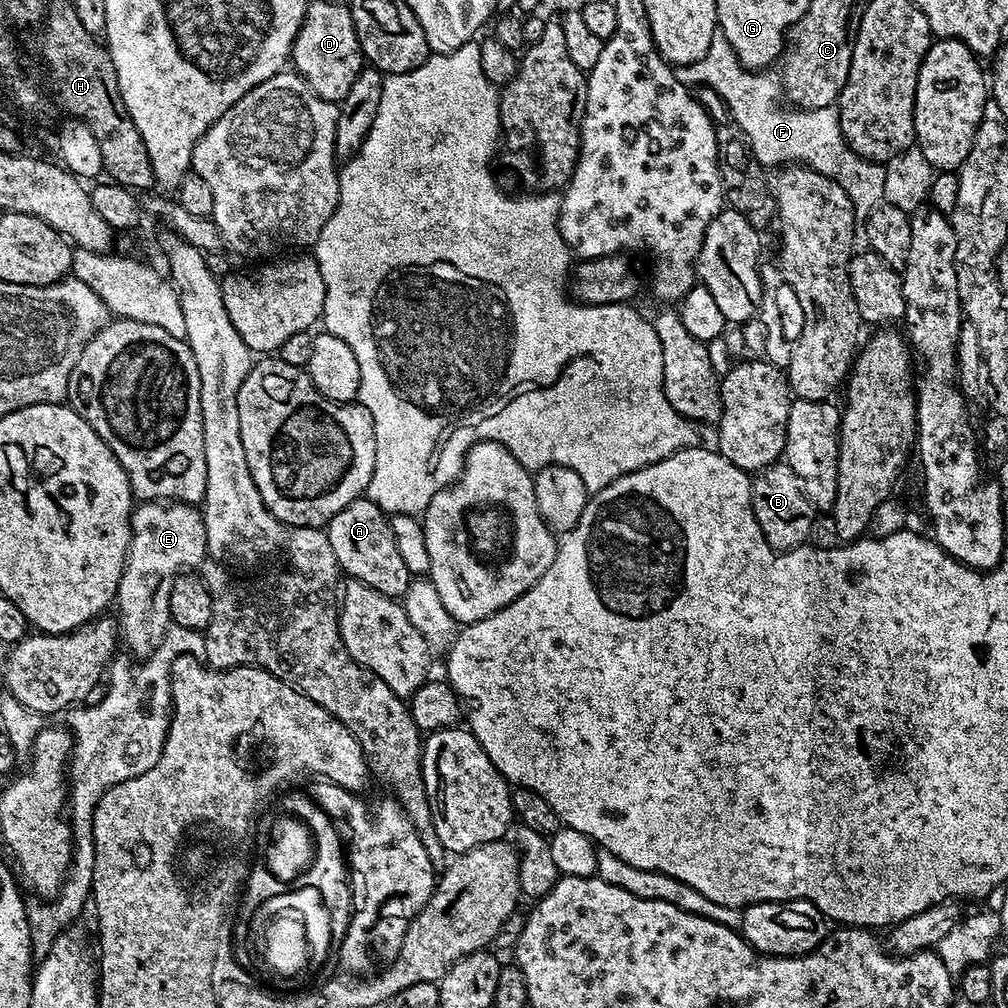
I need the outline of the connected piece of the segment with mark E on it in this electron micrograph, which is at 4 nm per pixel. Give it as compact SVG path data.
M140 502L135 505L132 514L132 537L128 543L126 562L122 570L122 578L118 582L114 601L114 608L120 611L120 616L118 615L119 639L122 641L123 647L125 644L133 652L133 654L131 653L133 657L147 658L151 656L156 651L156 647L164 641L164 635L168 633L172 624L170 590L176 576L185 570L199 569L205 563L207 556L206 526L199 507L179 502Z

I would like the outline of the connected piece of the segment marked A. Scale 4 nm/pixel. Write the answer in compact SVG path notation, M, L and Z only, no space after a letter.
M361 498L350 502L350 506L334 514L334 518L328 521L326 531L330 538L330 546L334 546L334 558L338 558L341 573L347 574L351 579L360 580L386 596L403 597L406 586L414 577L406 570L406 562L402 562L402 557L398 555L398 545L394 543L389 517L373 500Z

